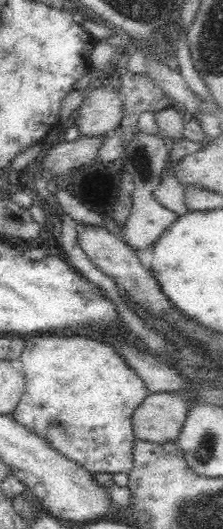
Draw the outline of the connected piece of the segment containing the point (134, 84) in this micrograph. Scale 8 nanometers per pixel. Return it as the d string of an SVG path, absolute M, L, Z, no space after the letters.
M121 72L121 99L123 101L123 118L120 122L122 136L127 146L138 132L137 120L143 112L160 111L174 106L173 99L160 92L157 84L149 76L140 76L128 72Z

